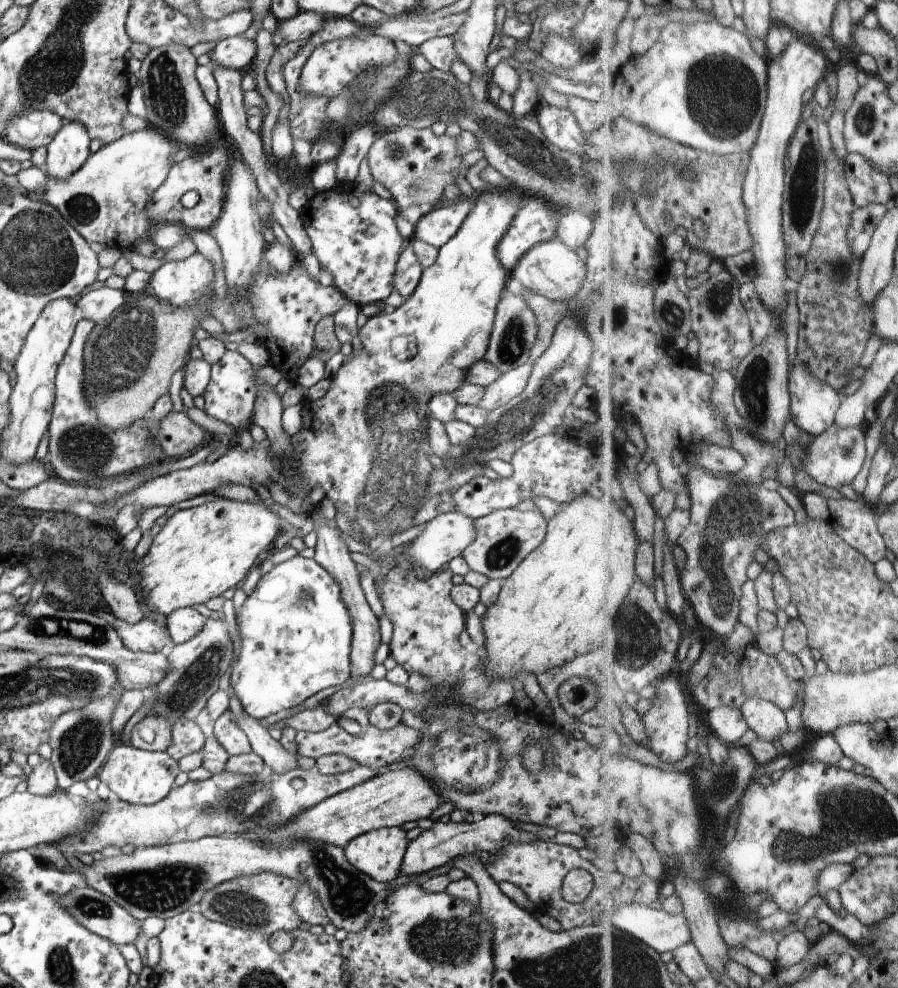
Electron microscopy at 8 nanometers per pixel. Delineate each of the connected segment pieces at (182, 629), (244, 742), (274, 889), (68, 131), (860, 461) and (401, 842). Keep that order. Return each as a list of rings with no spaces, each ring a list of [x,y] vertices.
[[[184,607],[171,612],[165,626],[176,645],[194,638],[204,628],[208,620],[207,613],[198,607]]]
[[[224,711],[213,724],[213,734],[221,742],[229,756],[252,751],[251,742],[239,724],[231,717],[231,711]]]
[[[273,872],[242,875],[205,892],[197,909],[213,921],[222,921],[235,927],[245,927],[249,924],[252,930],[264,928],[264,935],[270,938],[277,930],[293,931],[302,924],[303,920],[293,905],[298,891],[299,883],[296,880]]]
[[[69,121],[57,133],[48,146],[46,159],[47,176],[67,179],[89,157],[89,144],[86,127],[79,122]]]
[[[836,422],[823,432],[811,446],[807,469],[825,485],[843,490],[844,487],[854,484],[854,480],[862,474],[864,464],[868,460],[868,434],[867,426],[845,427]]]
[[[386,827],[358,835],[343,849],[350,864],[360,872],[390,883],[399,876],[409,842],[402,827]]]

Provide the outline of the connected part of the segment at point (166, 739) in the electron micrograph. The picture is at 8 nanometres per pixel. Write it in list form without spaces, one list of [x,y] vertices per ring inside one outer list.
[[[148,714],[134,726],[130,744],[147,751],[166,751],[172,738],[172,727],[169,720]]]

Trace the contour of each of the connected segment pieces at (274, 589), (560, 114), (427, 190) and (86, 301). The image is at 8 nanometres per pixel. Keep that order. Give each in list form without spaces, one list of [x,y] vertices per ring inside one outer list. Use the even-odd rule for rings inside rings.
[[[296,555],[261,576],[255,590],[236,615],[241,653],[230,665],[230,682],[244,708],[253,719],[266,718],[280,710],[294,708],[310,696],[328,688],[342,686],[351,673],[351,618],[341,599],[338,583],[316,562]]]
[[[555,105],[536,108],[537,121],[542,132],[558,147],[565,151],[585,156],[583,140],[586,138],[584,128],[576,120],[573,112],[566,107]]]
[[[403,126],[393,131],[380,132],[367,154],[373,180],[388,188],[402,213],[412,206],[425,210],[433,207],[442,198],[444,188],[448,184],[455,184],[458,177],[465,178],[469,169],[458,151],[457,136],[434,134],[430,126]]]
[[[110,287],[96,288],[84,294],[77,302],[76,308],[80,318],[93,320],[95,323],[103,321],[117,308],[124,304],[125,291]]]

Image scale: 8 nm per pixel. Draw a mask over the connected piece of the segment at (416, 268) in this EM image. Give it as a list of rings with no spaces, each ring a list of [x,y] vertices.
[[[411,239],[400,253],[396,272],[393,276],[393,285],[404,298],[408,298],[418,286],[423,269],[413,249]]]

